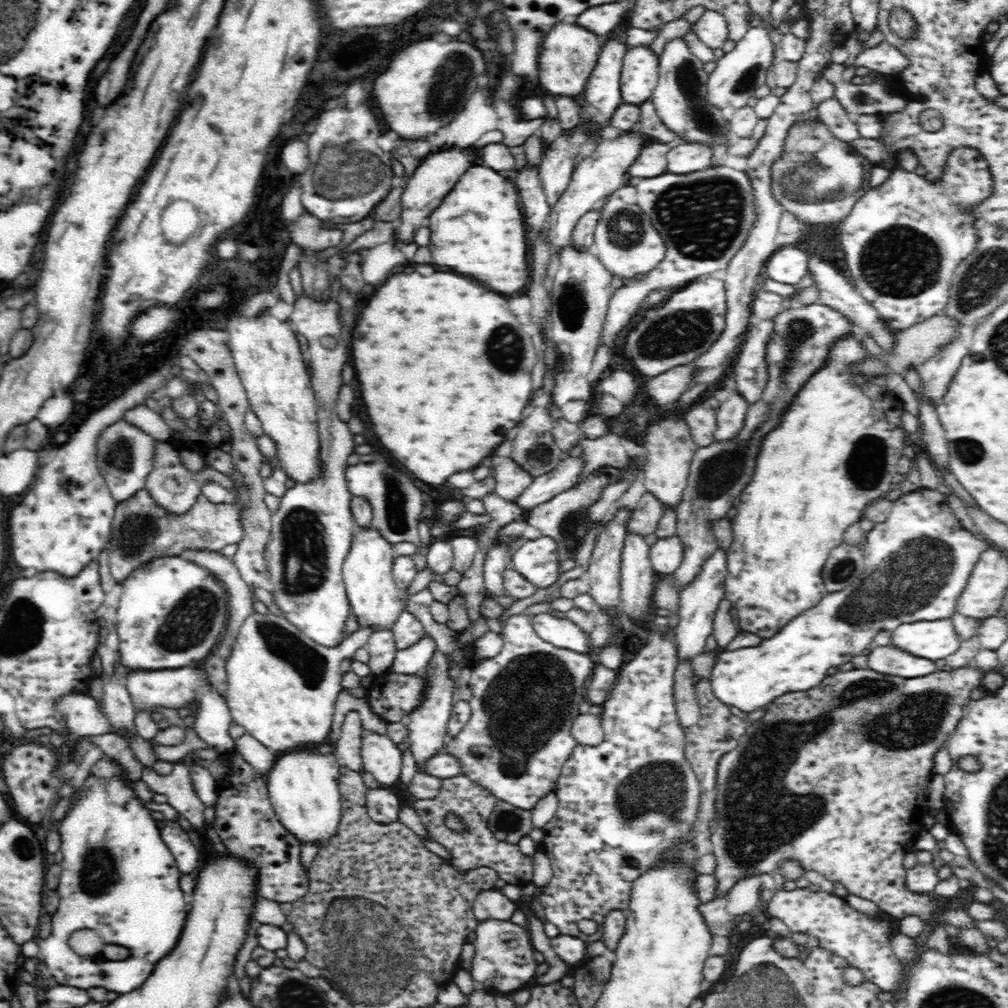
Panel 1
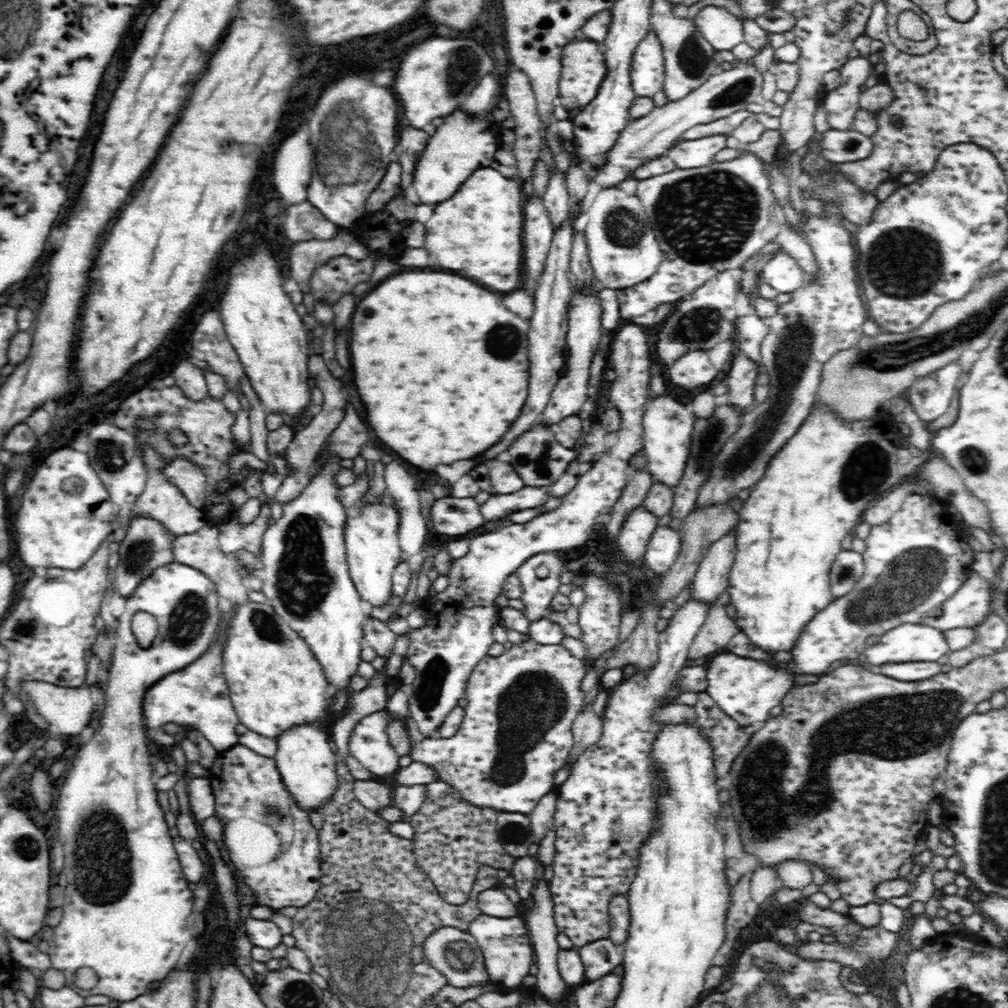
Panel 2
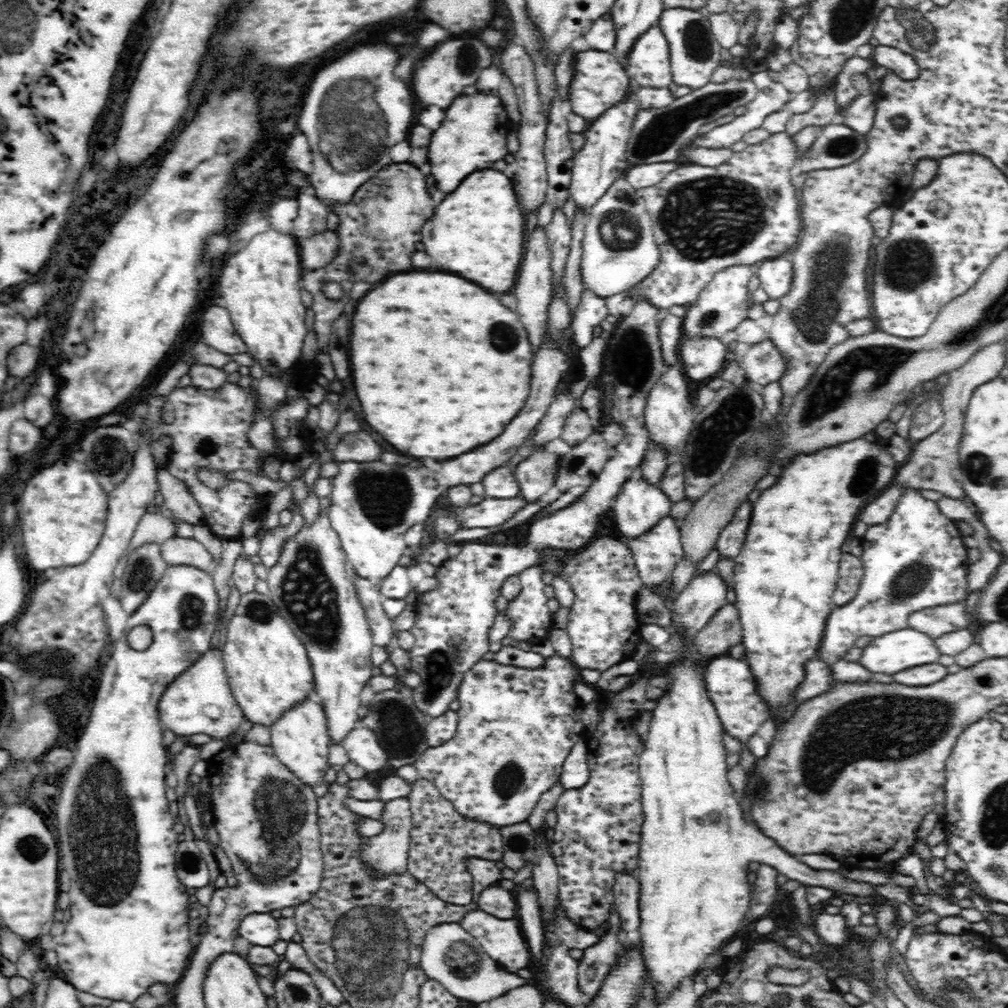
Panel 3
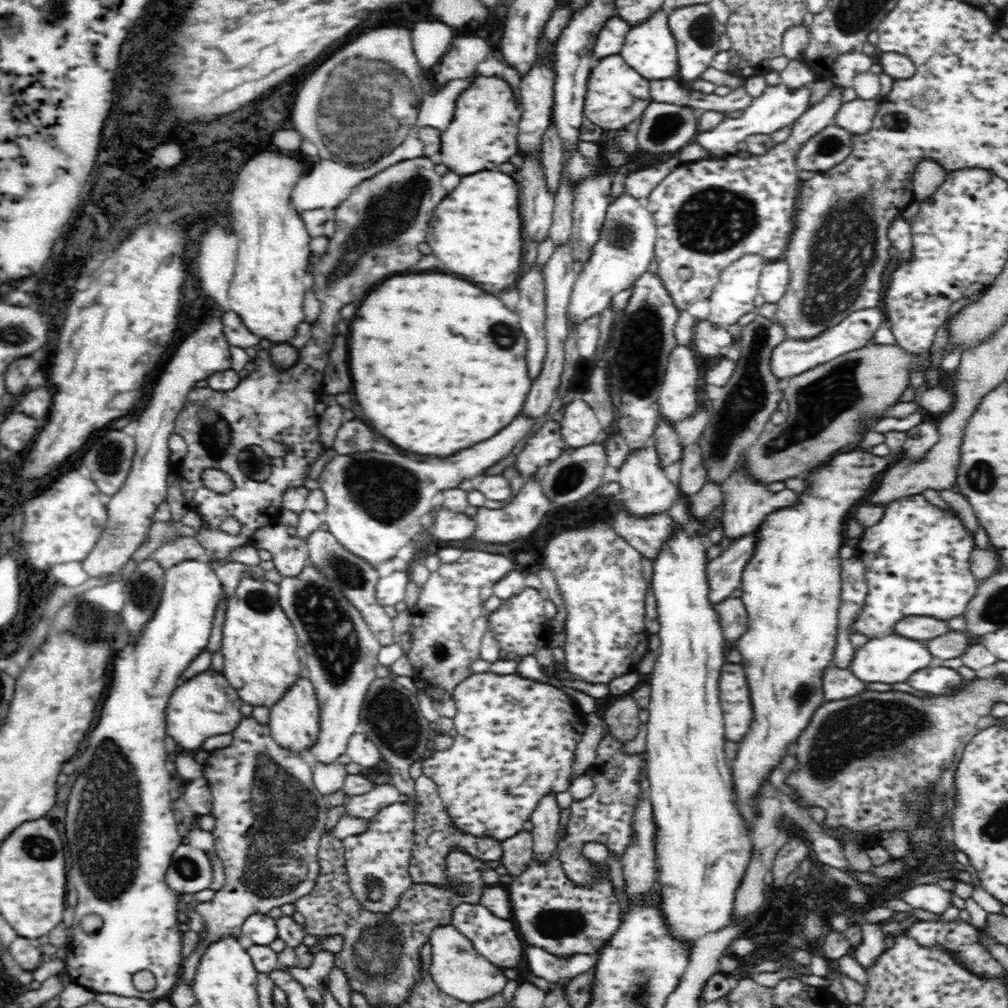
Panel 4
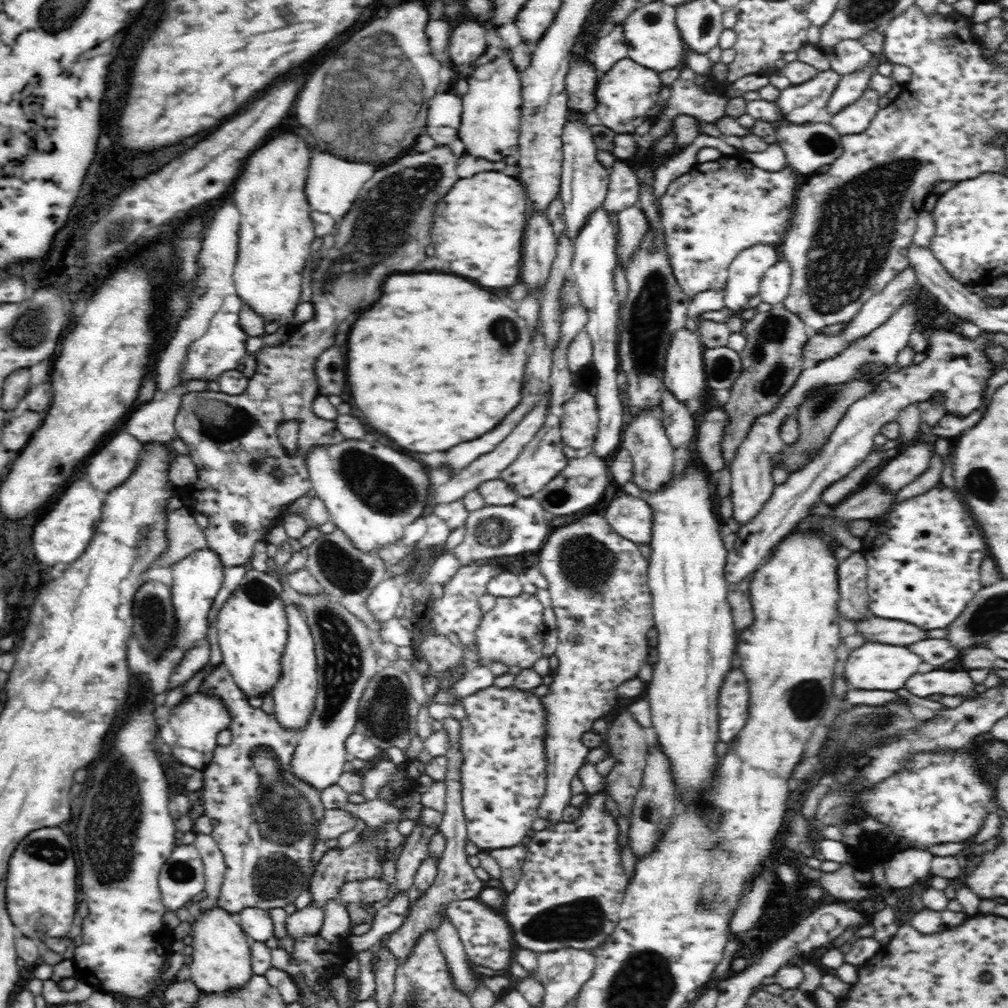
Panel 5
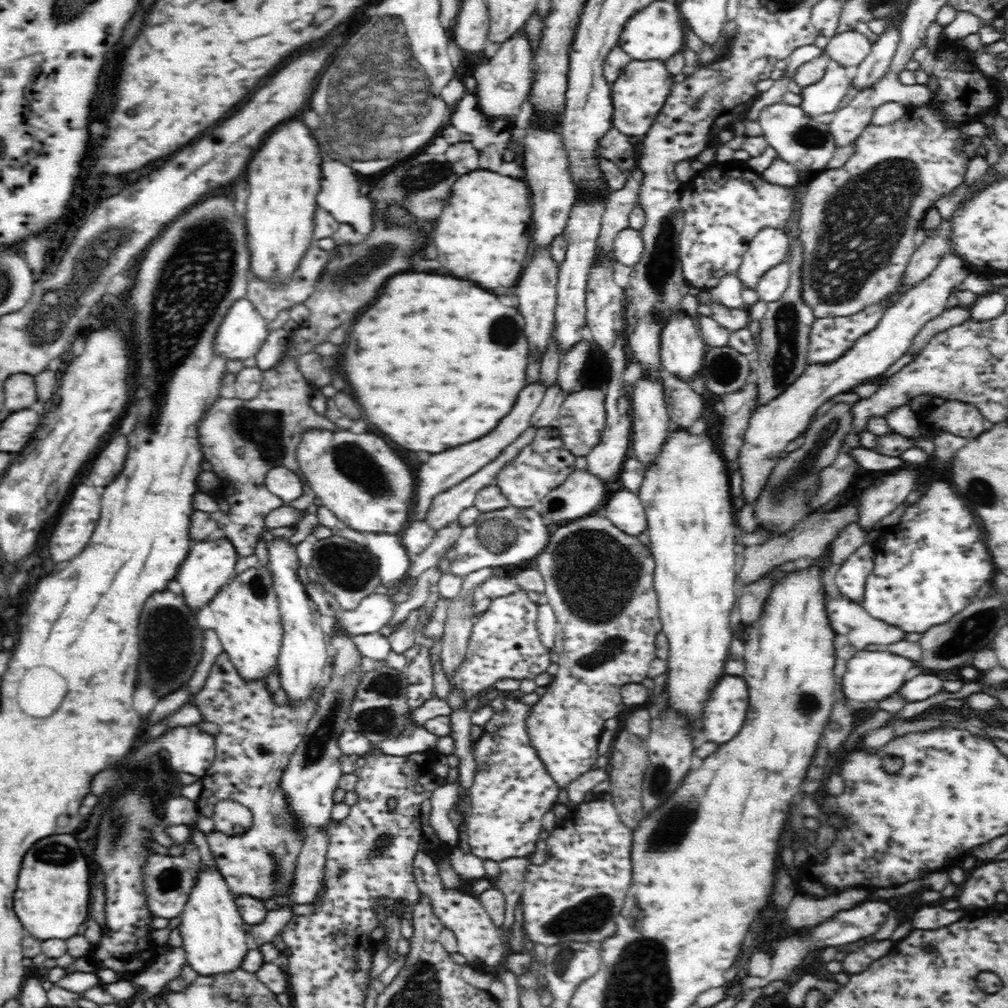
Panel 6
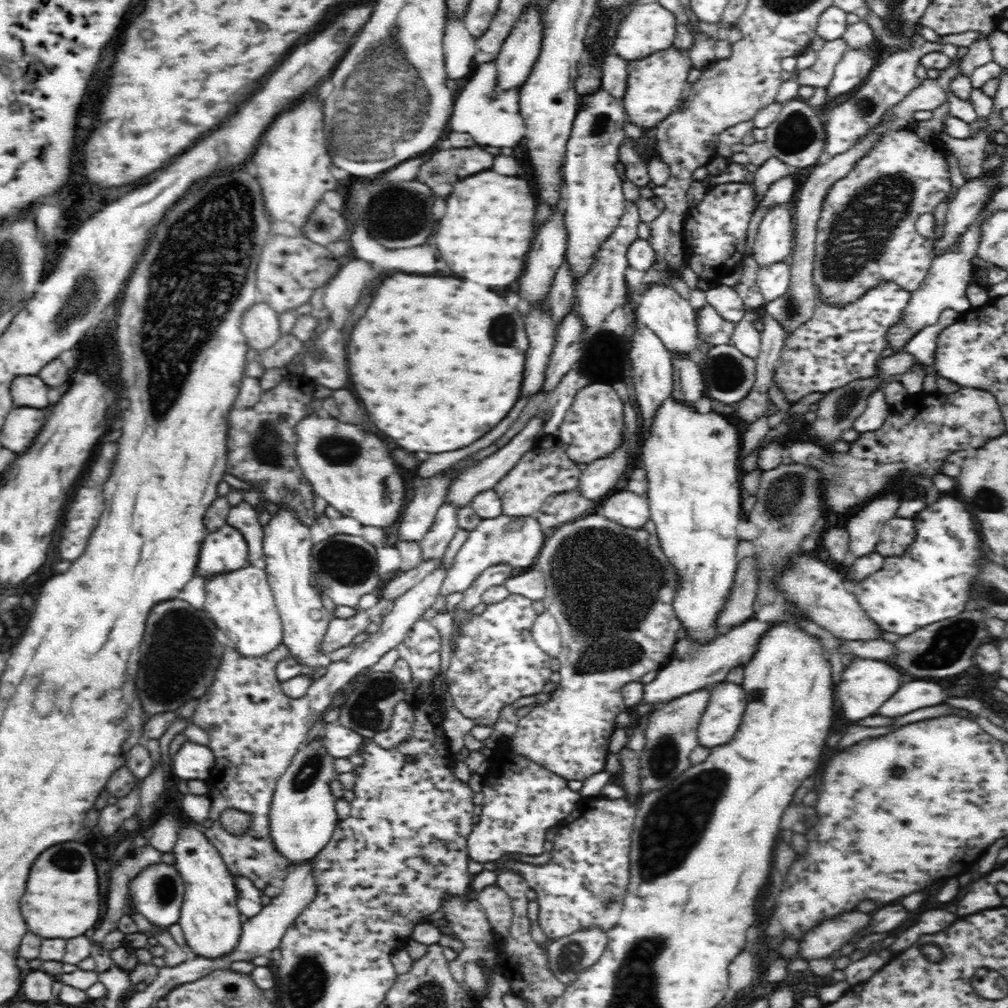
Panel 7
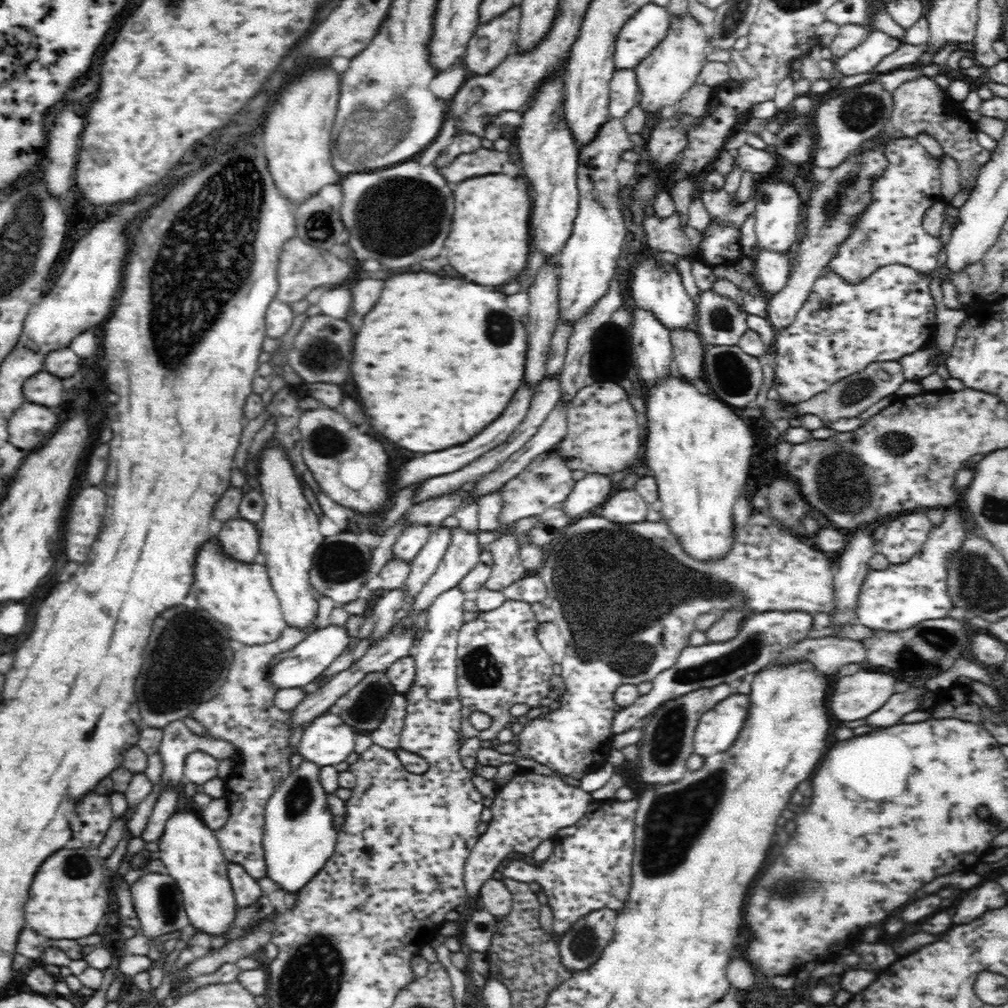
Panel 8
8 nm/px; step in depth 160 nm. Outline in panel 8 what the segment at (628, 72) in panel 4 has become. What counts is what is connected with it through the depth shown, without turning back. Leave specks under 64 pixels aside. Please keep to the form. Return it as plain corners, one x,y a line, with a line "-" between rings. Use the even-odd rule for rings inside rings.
674,18
667,34
658,46
642,60
641,64
634,66
638,84
636,105
644,112
660,113
664,108
672,108
678,99
697,82
702,67
706,63
706,32
702,26
692,18
678,20

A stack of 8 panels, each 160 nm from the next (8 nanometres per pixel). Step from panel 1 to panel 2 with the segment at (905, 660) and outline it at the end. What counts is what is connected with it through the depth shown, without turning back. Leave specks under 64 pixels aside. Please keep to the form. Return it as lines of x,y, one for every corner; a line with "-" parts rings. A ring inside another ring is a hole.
937,661
932,662
886,662
886,665
873,666
878,674
895,678
904,682
916,682
926,680
942,672
941,665

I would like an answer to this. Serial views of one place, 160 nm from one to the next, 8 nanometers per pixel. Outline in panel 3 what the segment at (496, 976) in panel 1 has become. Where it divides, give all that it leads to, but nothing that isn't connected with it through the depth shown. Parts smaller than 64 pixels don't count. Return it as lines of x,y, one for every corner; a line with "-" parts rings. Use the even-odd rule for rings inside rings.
482,910
468,912
462,920
461,926
479,942
482,950
492,958
495,963
505,971
517,974
521,969
528,969
533,964
529,946
527,945
524,934
522,933
518,919
501,920
492,914

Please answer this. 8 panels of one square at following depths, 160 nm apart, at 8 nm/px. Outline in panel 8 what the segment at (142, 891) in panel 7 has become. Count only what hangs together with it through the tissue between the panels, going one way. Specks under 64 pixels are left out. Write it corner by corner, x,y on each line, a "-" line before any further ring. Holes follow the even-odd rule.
145,872
136,882
129,886
135,912
142,925
143,936
149,939
158,938
170,932
182,930
190,925
190,920
184,909
183,895
177,882
170,875
155,872

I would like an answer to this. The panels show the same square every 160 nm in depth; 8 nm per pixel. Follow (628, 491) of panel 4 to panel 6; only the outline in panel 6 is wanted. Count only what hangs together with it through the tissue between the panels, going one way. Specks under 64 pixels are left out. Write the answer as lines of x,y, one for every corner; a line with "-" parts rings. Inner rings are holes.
646,378
638,380
636,388
632,392
630,455
644,463
644,467
650,466
662,452
662,446
666,444
668,432
670,432
670,418
666,409
662,382
660,380
646,380

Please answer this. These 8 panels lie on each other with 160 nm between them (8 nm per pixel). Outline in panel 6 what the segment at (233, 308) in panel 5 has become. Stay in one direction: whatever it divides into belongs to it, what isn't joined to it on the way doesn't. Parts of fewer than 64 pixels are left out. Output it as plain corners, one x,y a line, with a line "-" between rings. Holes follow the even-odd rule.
244,299
239,306
226,312
214,336
213,350
224,362
252,358
269,334
266,324
254,305

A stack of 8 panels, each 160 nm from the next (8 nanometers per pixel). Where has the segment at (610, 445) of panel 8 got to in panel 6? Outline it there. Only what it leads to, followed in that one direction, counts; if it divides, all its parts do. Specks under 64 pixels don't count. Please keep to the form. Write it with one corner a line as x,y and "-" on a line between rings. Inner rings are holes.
584,388
579,392
569,394
562,403
558,431
564,443
564,449
574,457
587,456
600,444
607,418
604,402
604,392
600,389

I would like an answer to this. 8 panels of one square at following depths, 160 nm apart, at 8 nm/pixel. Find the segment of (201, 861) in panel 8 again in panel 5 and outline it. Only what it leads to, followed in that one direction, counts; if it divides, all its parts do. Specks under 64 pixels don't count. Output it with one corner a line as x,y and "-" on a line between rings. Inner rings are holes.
223,908
206,910
194,926
194,962
190,964
191,980
202,995
222,994
245,987
252,978
251,946
234,915

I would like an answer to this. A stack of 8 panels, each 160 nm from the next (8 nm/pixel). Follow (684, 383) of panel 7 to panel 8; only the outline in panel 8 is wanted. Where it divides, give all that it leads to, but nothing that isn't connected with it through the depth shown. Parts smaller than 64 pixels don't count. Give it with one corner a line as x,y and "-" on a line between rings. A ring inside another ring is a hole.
694,328
676,329
671,332
671,343
674,347
674,373
693,383
696,378
704,378
703,344

